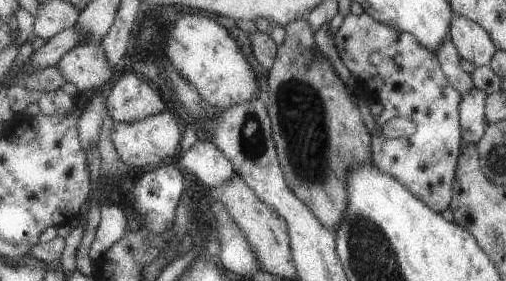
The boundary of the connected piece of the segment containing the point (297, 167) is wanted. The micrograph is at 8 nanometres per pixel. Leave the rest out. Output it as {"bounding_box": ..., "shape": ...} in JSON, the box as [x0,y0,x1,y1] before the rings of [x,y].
{"bounding_box":[265,18,371,232],"shape":[[[305,18],[291,21],[284,26],[284,39],[275,53],[275,61],[267,70],[267,92],[265,93],[266,112],[270,117],[271,137],[277,146],[278,164],[282,167],[283,177],[291,191],[304,202],[322,225],[332,232],[341,221],[343,209],[347,205],[345,177],[353,163],[370,163],[371,134],[363,125],[361,113],[353,96],[354,89],[347,87],[325,58],[313,55],[315,45],[311,41],[309,25]]]}

